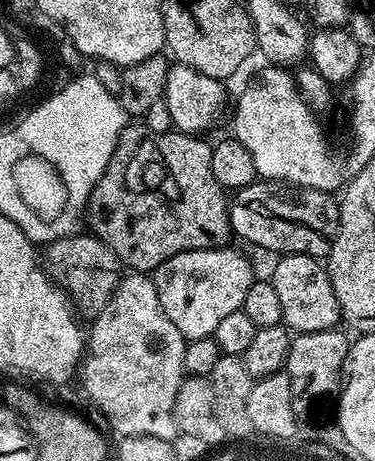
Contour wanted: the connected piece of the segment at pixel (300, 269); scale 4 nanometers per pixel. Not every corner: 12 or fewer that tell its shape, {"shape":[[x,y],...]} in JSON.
{"shape":[[284,254],[272,281],[286,329],[335,329],[342,309],[325,265]]}

